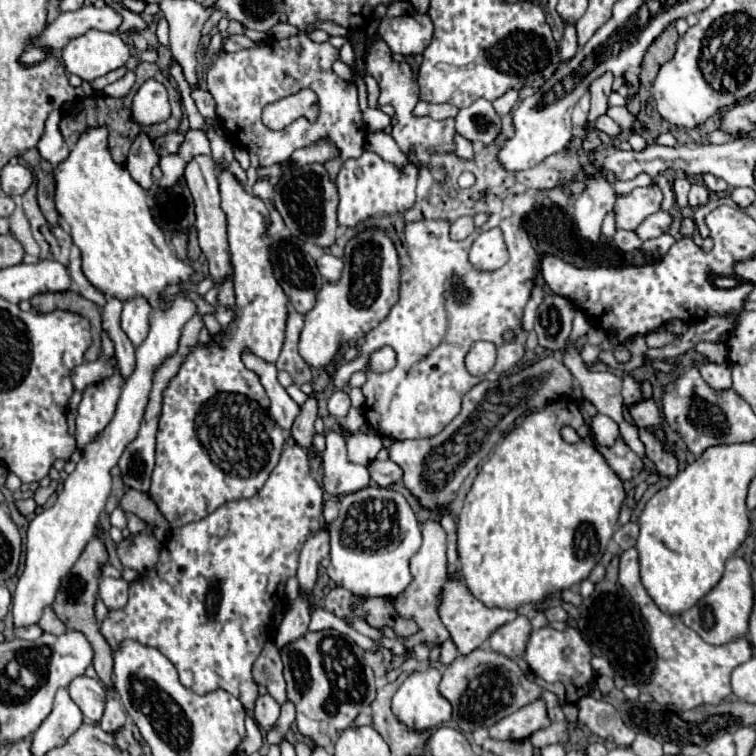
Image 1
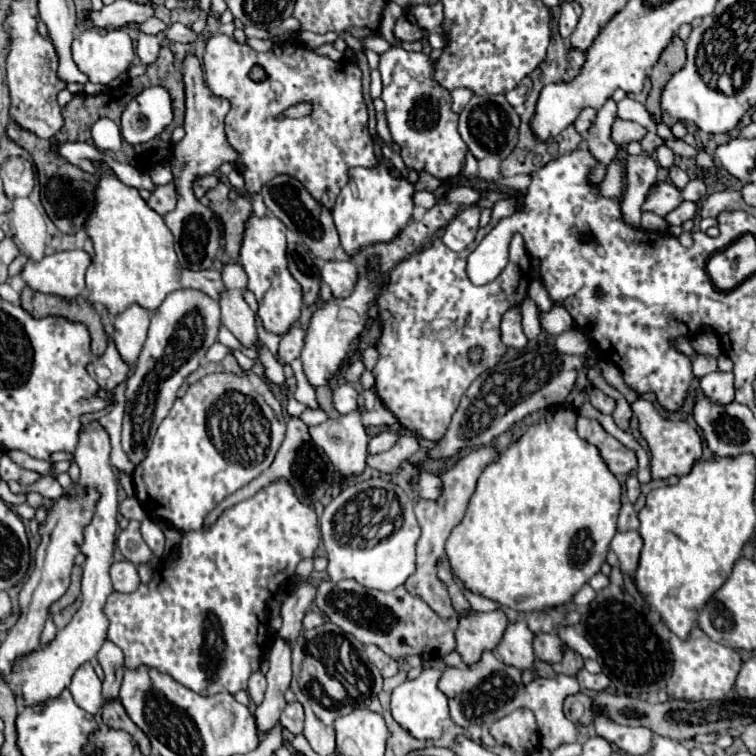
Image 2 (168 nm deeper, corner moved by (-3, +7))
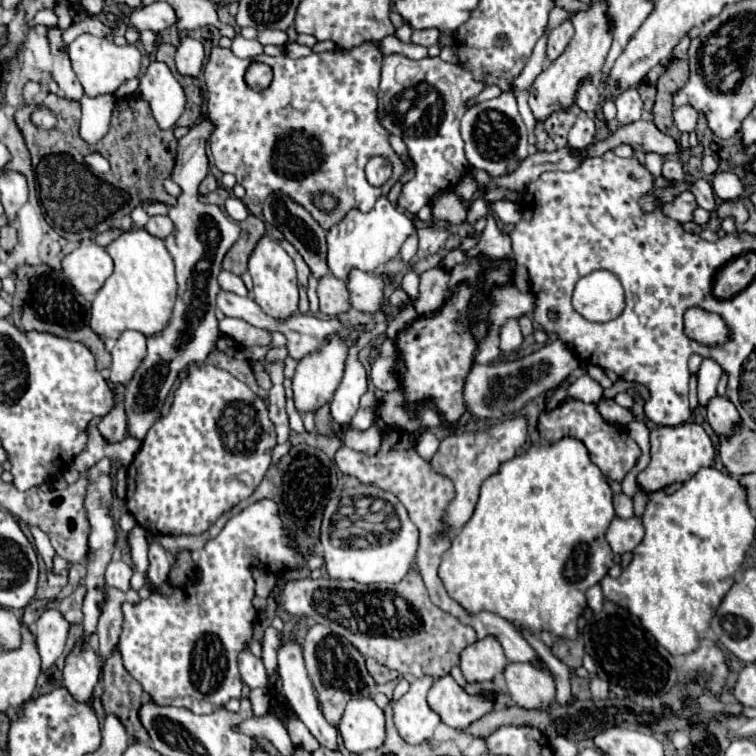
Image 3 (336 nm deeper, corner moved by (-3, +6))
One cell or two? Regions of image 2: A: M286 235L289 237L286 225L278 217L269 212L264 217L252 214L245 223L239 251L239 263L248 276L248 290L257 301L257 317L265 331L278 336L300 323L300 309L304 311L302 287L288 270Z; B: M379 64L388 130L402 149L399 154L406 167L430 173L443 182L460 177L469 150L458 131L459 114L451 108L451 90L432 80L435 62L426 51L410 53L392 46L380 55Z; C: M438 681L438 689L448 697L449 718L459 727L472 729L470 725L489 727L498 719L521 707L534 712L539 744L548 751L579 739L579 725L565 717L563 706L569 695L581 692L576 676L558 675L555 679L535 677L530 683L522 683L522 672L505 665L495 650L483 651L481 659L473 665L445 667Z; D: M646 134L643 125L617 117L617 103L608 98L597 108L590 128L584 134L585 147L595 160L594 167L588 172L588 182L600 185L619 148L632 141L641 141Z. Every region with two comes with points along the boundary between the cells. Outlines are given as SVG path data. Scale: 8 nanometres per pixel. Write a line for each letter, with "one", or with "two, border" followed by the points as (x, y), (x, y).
A: one
B: one
C: one
D: two, border (616, 115), (611, 124), (610, 135), (611, 139), (619, 147)

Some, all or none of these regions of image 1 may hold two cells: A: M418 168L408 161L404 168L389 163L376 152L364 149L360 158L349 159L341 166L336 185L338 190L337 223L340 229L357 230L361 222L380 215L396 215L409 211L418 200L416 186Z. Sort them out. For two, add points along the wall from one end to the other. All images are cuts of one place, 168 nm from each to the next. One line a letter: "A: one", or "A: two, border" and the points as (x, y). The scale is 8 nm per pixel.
A: one

